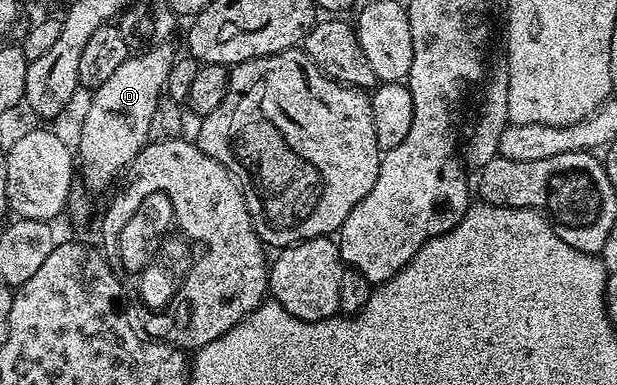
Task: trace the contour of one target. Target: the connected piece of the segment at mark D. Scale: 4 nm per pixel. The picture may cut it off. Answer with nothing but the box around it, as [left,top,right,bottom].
[76,45,175,189]

